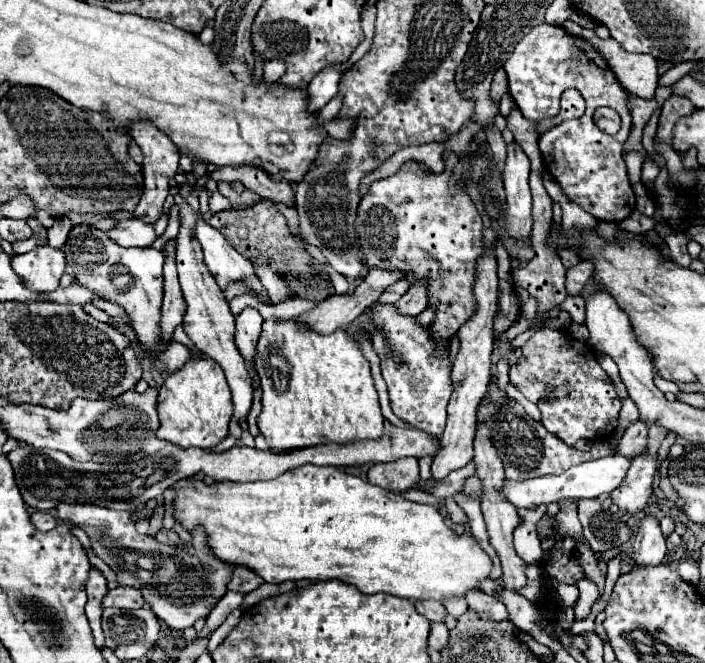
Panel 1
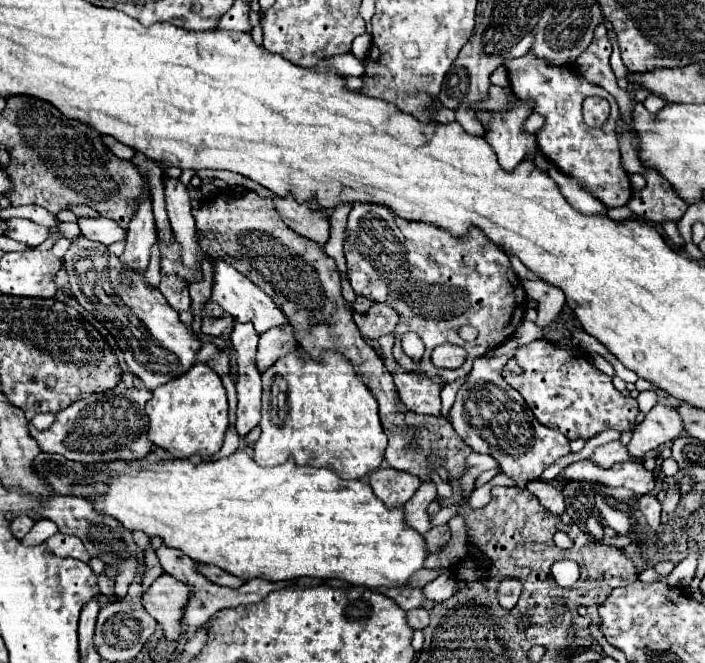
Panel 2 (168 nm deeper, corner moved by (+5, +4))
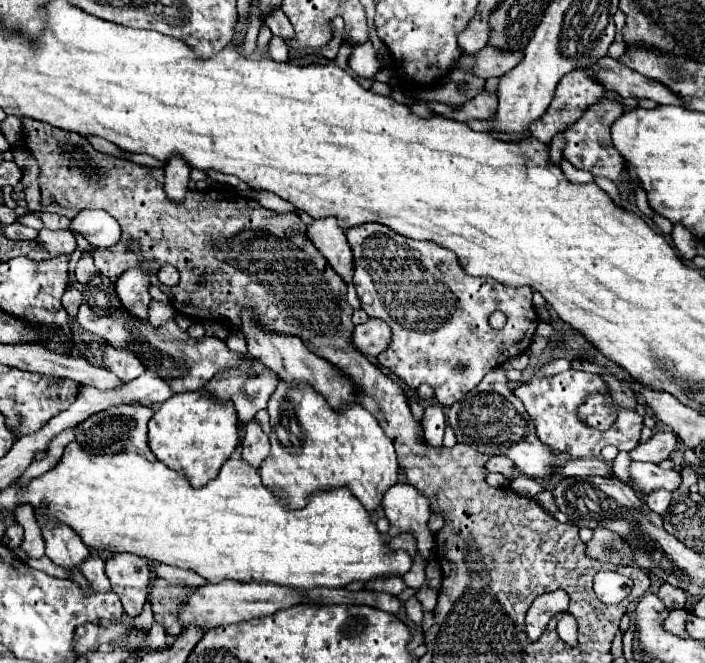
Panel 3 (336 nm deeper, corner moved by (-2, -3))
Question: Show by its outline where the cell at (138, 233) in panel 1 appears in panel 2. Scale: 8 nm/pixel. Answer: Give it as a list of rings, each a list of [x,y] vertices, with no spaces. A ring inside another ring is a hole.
[[[78,217],[78,225],[80,225],[82,235],[96,243],[112,245],[116,241],[126,239],[126,231],[120,229],[116,221],[106,219],[106,217]]]

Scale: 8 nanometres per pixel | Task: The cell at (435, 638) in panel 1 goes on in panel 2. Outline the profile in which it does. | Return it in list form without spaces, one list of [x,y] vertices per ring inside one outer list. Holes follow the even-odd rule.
[[[412,609],[412,611],[406,613],[406,617],[408,617],[408,625],[412,629],[424,629],[430,623],[430,617],[428,617],[426,609]]]

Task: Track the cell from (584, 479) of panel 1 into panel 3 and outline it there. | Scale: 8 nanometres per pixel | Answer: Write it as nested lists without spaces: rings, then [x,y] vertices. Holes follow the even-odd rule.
[[[631,462],[631,488],[635,492],[641,492],[643,496],[655,492],[655,490],[677,490],[681,482],[681,474],[677,470],[663,470],[657,464],[649,462]]]

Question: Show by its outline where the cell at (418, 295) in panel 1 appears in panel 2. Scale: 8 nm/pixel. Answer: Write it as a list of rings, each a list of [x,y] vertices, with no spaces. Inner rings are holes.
[[[374,303],[364,315],[354,313],[354,323],[364,339],[380,339],[394,331],[398,323],[398,313],[384,303]]]

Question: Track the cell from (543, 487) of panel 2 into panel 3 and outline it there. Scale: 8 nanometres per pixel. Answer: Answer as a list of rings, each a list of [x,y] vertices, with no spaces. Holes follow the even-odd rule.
[[[549,490],[539,492],[539,494],[535,496],[535,502],[537,502],[543,510],[547,510],[549,514],[557,514],[557,512],[559,512],[559,508],[557,508],[557,504],[555,504],[555,500],[553,500],[553,494],[551,494]]]

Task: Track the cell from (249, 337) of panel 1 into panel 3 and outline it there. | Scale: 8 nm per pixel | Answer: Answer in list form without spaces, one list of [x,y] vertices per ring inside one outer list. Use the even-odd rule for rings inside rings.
[[[253,418],[245,424],[245,434],[241,440],[241,458],[259,468],[259,464],[269,456],[269,438],[261,430],[261,424]]]

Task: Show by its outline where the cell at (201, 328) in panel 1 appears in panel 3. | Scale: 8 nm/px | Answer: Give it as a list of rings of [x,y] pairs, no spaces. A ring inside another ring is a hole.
[[[169,160],[165,164],[165,194],[169,200],[181,204],[187,194],[187,182],[189,182],[189,172],[191,168],[185,168],[181,160]]]

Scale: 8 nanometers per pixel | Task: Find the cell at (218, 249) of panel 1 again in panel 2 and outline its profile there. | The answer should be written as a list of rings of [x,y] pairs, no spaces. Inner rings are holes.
[[[216,261],[212,301],[222,305],[224,311],[228,311],[236,323],[252,323],[258,333],[264,333],[278,325],[286,325],[286,321],[288,321],[286,315],[274,305],[274,301],[262,289],[258,289],[250,279],[246,279],[242,273],[238,273],[232,265],[228,265],[224,261]]]

